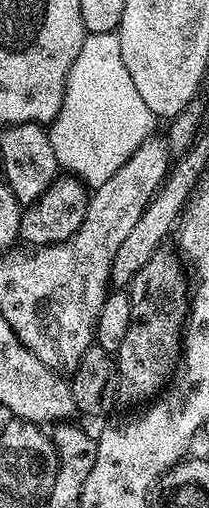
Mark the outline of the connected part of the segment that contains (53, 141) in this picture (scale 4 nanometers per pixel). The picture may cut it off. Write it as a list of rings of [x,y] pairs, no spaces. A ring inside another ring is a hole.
[[[115,32],[87,34],[84,45],[72,65],[66,78],[66,96],[62,109],[49,126],[50,144],[56,153],[56,161],[63,172],[82,180],[87,188],[97,189],[132,157],[132,153],[145,139],[150,138],[155,130],[156,116],[144,105],[136,89],[128,68],[124,66],[124,57],[120,57],[120,41]]]

